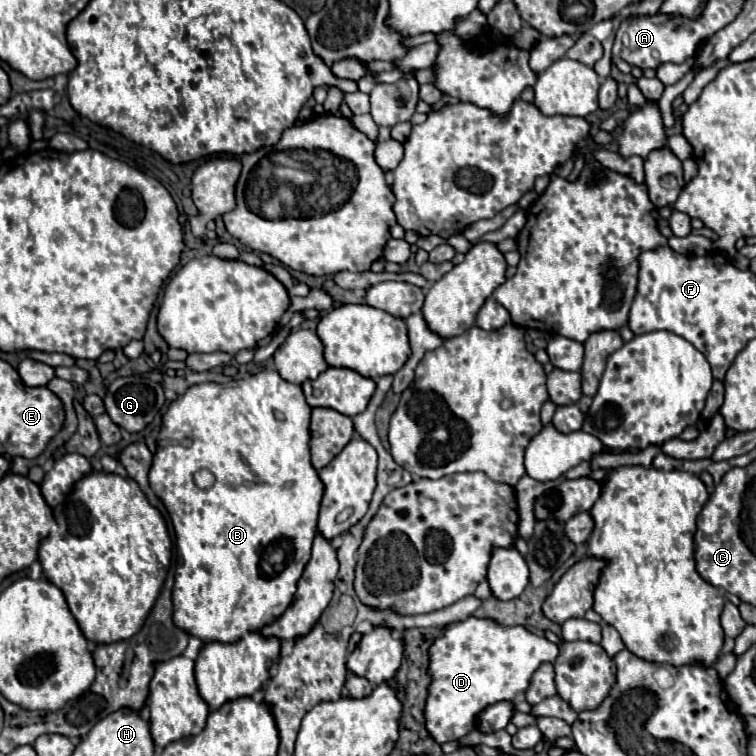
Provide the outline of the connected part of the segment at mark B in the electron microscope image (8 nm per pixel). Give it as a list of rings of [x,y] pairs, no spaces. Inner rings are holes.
[[[261,371],[257,375],[251,375],[249,379],[239,379],[231,383],[201,383],[187,389],[185,395],[177,397],[171,407],[167,409],[163,417],[163,427],[159,433],[157,453],[153,457],[153,465],[149,471],[149,483],[155,495],[163,501],[173,529],[175,529],[175,543],[177,551],[183,559],[183,565],[177,565],[175,569],[175,587],[173,587],[173,623],[183,629],[187,635],[193,635],[205,643],[219,641],[219,643],[235,643],[239,641],[247,631],[259,631],[267,623],[273,623],[291,603],[297,581],[311,557],[311,543],[317,535],[317,515],[319,515],[319,503],[323,497],[321,479],[317,471],[311,467],[309,459],[309,417],[311,407],[307,405],[303,391],[299,385],[289,383],[281,379],[277,371]],[[199,469],[209,469],[215,475],[215,485],[211,489],[199,489],[193,481],[193,473]]]

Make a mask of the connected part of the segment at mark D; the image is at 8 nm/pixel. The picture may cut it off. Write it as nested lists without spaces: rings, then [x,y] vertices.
[[[471,615],[463,621],[445,625],[427,653],[431,683],[425,703],[425,727],[437,743],[447,743],[477,729],[479,713],[489,705],[513,701],[517,693],[523,693],[537,667],[557,659],[559,647],[525,627],[503,627],[495,623],[495,619]]]

